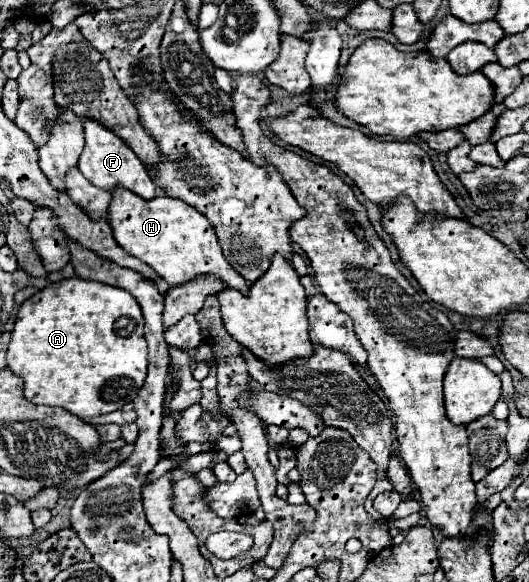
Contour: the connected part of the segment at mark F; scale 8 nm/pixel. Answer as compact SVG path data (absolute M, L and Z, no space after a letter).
M93 119L85 121L85 149L79 157L77 167L87 177L87 181L91 181L95 187L101 187L105 191L113 191L115 187L125 187L135 195L139 195L141 199L153 199L157 195L149 171L143 167L139 157L135 157L135 153L113 131L101 127Z

